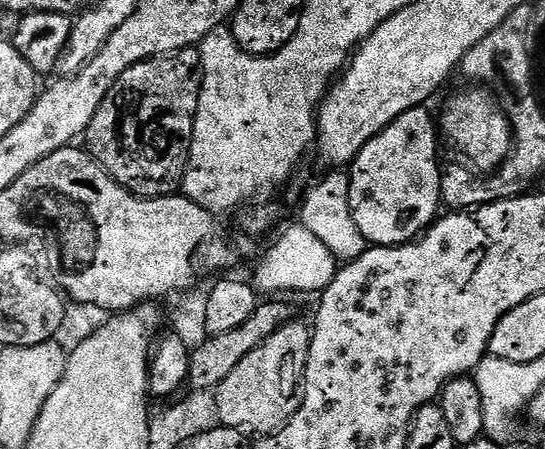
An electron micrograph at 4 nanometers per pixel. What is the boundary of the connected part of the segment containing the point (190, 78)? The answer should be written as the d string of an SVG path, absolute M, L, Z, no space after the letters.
M198 46L186 47L173 55L143 59L125 69L125 73L117 77L113 89L105 93L105 101L101 101L101 109L93 113L93 121L89 121L85 136L86 150L132 195L156 199L176 194L182 188L191 156L191 138L195 132L197 101L201 97L202 84L203 66Z

